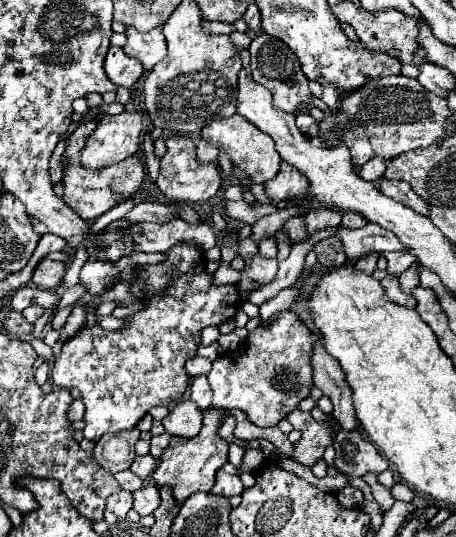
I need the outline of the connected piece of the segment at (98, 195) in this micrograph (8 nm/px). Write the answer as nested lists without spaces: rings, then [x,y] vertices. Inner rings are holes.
[[[89,122],[89,124],[81,124],[69,138],[67,142],[67,150],[65,150],[65,158],[69,160],[69,170],[65,172],[63,176],[63,182],[65,182],[65,192],[63,192],[63,202],[73,208],[73,212],[83,218],[83,220],[95,220],[99,218],[101,214],[105,214],[107,210],[111,210],[115,204],[123,202],[123,200],[129,200],[137,190],[139,186],[143,184],[145,180],[145,170],[143,170],[143,164],[139,160],[139,154],[127,158],[125,162],[119,162],[119,164],[113,164],[109,168],[103,168],[103,170],[85,170],[81,164],[79,164],[79,154],[83,150],[83,142],[85,142],[85,136],[89,136],[95,128],[95,122]]]

